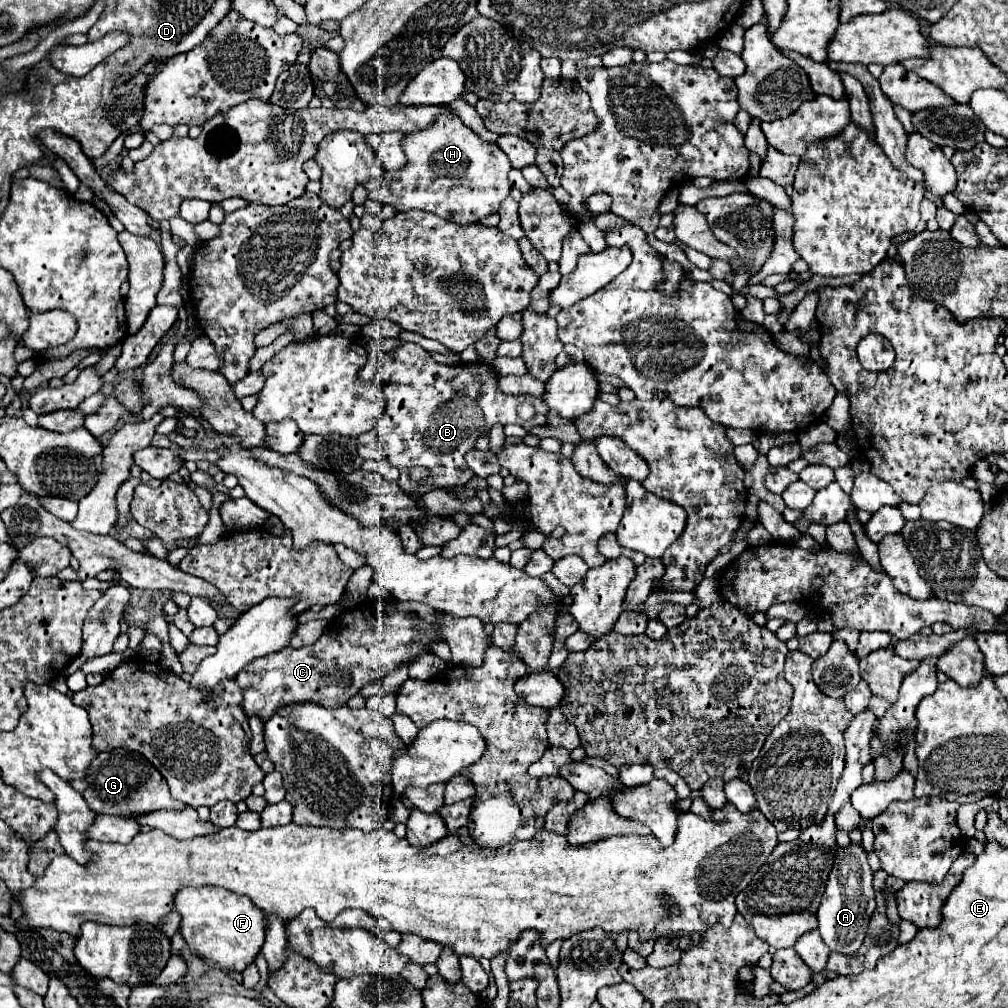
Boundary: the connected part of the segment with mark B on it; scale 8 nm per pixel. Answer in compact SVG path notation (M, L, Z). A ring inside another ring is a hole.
M402 343L392 351L382 351L378 357L378 367L374 373L372 383L376 387L380 387L380 391L386 395L386 413L384 417L376 423L376 427L368 433L362 433L358 437L358 453L364 459L374 459L374 461L390 461L394 467L398 467L400 471L400 489L408 495L414 493L426 493L432 487L460 487L466 485L474 473L470 467L466 467L464 463L464 455L468 451L474 449L474 441L480 435L490 433L492 425L502 423L516 423L520 427L524 427L528 433L532 427L544 425L546 423L546 413L548 407L544 407L544 403L540 403L540 399L536 397L536 417L530 421L522 421L516 413L516 405L520 401L524 401L524 397L510 397L504 395L498 387L498 375L496 371L492 371L492 367L484 365L484 363L472 363L472 365L438 365L434 363L432 355L422 349L416 343ZM414 465L424 465L432 469L432 481L428 479L424 485L412 481L408 477L408 469Z

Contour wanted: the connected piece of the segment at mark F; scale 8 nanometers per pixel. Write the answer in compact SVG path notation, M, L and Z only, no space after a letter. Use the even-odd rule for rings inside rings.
M186 887L176 895L176 909L182 915L180 933L190 951L206 963L242 973L256 961L264 945L264 911L248 897L234 895L222 887Z

